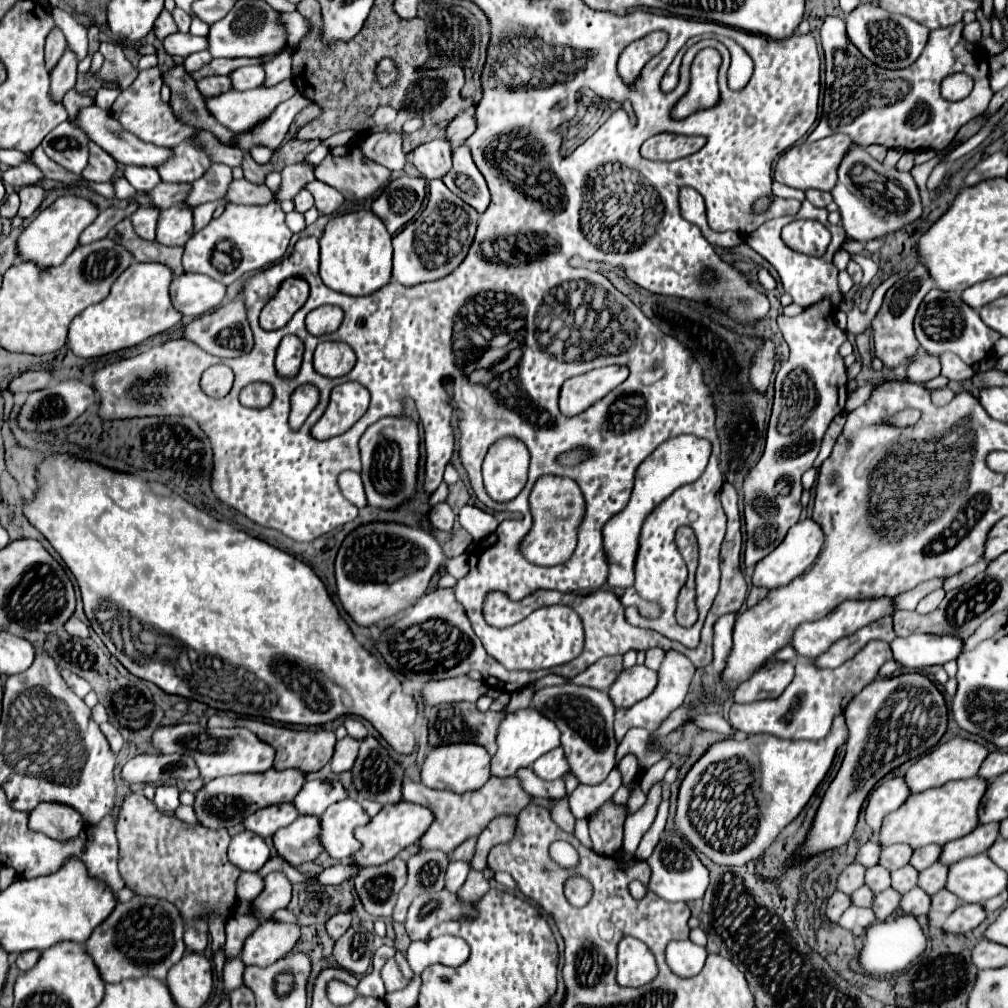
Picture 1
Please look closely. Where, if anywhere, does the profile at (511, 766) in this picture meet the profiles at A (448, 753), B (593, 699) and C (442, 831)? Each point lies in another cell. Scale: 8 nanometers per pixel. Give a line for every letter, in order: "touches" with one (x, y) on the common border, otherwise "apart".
A: touches (489, 766)
B: touches (550, 720)
C: touches (503, 777)

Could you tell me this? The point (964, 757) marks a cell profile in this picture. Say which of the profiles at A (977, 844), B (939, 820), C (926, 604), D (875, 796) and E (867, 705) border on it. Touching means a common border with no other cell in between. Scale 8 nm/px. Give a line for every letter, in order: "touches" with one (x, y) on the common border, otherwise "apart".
A: apart
B: touches (943, 784)
C: apart
D: touches (906, 785)
E: touches (929, 750)

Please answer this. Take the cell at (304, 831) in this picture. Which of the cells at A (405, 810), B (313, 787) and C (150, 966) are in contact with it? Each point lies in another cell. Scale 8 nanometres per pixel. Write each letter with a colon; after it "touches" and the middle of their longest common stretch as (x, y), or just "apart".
A: apart
B: touches (309, 815)
C: apart

